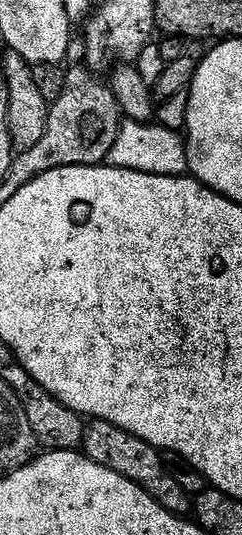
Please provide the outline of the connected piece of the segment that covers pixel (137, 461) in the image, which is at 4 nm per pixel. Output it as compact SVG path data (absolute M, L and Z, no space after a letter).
M93 420L88 423L85 431L83 453L85 457L95 460L103 468L111 468L111 472L119 472L119 476L139 484L139 488L143 488L147 496L154 498L160 506L167 508L172 514L185 516L190 513L190 495L186 494L183 488L179 488L179 484L175 484L173 477L165 469L162 451L139 440L139 436L131 436L131 432L115 428L115 424Z

